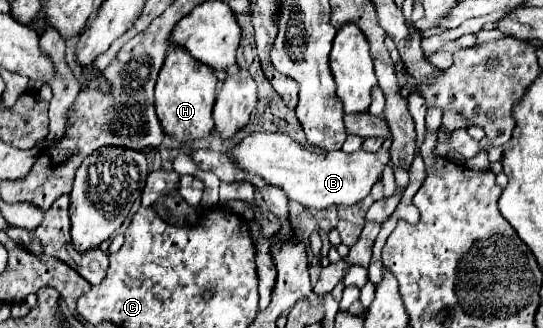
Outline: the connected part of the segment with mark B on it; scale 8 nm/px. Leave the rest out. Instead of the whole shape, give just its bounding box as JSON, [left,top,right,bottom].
[229,132,389,210]

